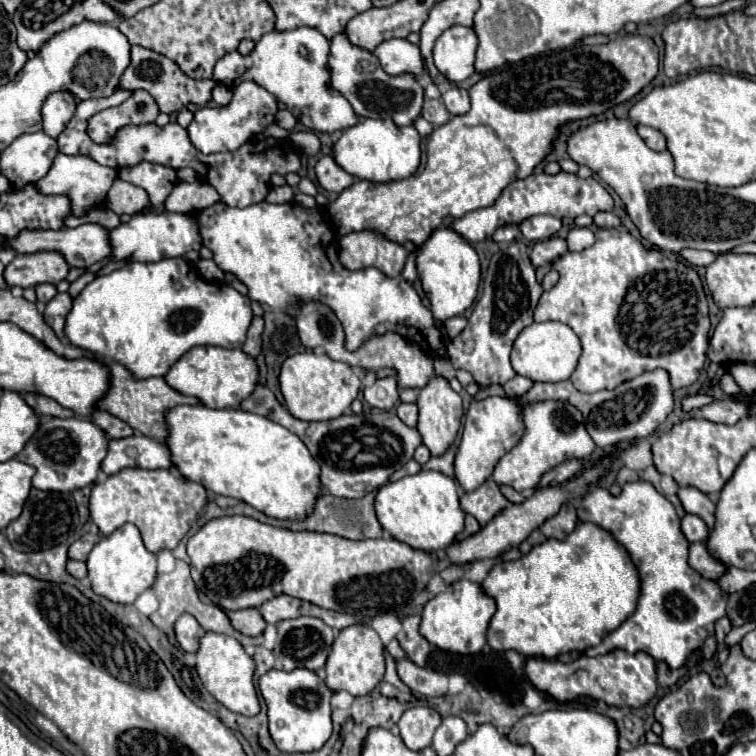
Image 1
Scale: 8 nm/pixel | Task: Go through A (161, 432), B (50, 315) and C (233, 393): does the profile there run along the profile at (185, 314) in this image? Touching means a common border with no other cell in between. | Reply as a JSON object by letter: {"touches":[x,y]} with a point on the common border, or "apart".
{"A":{"touches":[131,371]},"B":{"touches":[65,320]},"C":{"touches":[201,345]}}

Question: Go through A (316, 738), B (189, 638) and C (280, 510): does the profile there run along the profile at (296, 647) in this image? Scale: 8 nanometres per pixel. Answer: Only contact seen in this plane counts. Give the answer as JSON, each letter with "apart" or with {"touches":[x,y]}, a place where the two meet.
{"A":{"touches":[297,667]},"B":"apart","C":"apart"}

